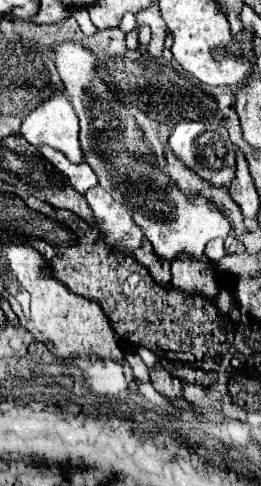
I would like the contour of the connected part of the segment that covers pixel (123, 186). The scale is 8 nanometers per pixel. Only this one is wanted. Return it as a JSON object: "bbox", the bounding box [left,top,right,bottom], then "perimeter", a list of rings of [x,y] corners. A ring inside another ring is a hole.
{"bbox":[50,40,230,262],"perimeter":[[[68,40],[68,42],[60,42],[60,44],[56,44],[56,46],[52,46],[50,50],[52,50],[52,54],[54,54],[54,62],[56,62],[56,68],[58,68],[58,74],[60,74],[60,80],[62,80],[62,84],[64,84],[64,90],[68,92],[68,96],[70,96],[70,102],[72,102],[72,106],[74,106],[74,110],[76,110],[76,114],[78,114],[78,118],[80,118],[80,144],[82,144],[80,148],[82,148],[82,152],[84,152],[84,162],[88,162],[88,164],[90,164],[90,168],[94,170],[94,174],[98,176],[98,184],[100,184],[100,186],[102,186],[102,188],[104,188],[106,192],[110,192],[110,194],[114,196],[114,200],[120,200],[120,202],[124,204],[124,208],[128,208],[128,212],[132,212],[132,218],[136,220],[136,224],[140,224],[140,228],[142,228],[142,232],[144,232],[144,236],[146,236],[146,238],[148,238],[148,240],[152,242],[152,246],[154,246],[154,252],[156,252],[156,254],[158,254],[160,258],[164,258],[164,260],[168,260],[168,262],[172,262],[172,260],[174,260],[174,258],[178,256],[178,254],[182,254],[182,252],[188,252],[188,254],[190,254],[190,256],[192,256],[194,260],[200,260],[200,258],[202,258],[202,254],[204,254],[204,246],[206,246],[206,244],[208,244],[210,240],[214,240],[214,238],[226,238],[226,236],[230,234],[230,220],[228,220],[228,218],[224,216],[224,212],[222,212],[220,208],[216,208],[216,206],[212,204],[212,200],[208,200],[208,198],[206,198],[206,196],[202,196],[202,194],[194,194],[194,196],[190,196],[190,198],[188,198],[188,196],[184,196],[184,192],[180,192],[180,190],[178,190],[178,188],[176,188],[176,186],[172,184],[172,180],[170,180],[170,178],[168,178],[168,176],[166,176],[164,172],[160,172],[160,168],[158,168],[158,162],[156,162],[156,156],[154,156],[154,150],[152,150],[152,146],[150,146],[150,142],[146,140],[146,136],[144,136],[144,132],[142,132],[142,128],[140,128],[140,126],[138,126],[138,124],[136,124],[136,122],[132,120],[132,116],[130,116],[130,112],[126,112],[124,108],[120,108],[120,104],[118,104],[118,100],[116,100],[116,96],[114,96],[114,92],[112,92],[112,88],[110,88],[110,86],[108,86],[108,84],[106,84],[106,82],[104,82],[104,80],[102,80],[102,78],[98,76],[98,58],[96,58],[96,54],[94,54],[94,52],[92,52],[92,50],[88,48],[88,46],[84,46],[84,44],[80,44],[80,42],[72,42],[72,40]],[[132,144],[136,144],[136,148],[140,148],[140,152],[142,152],[142,150],[146,150],[146,152],[148,152],[148,156],[154,156],[154,158],[152,158],[152,166],[154,166],[154,168],[148,168],[148,164],[140,164],[140,160],[136,160],[136,156],[134,156],[134,152],[132,152]]]}

